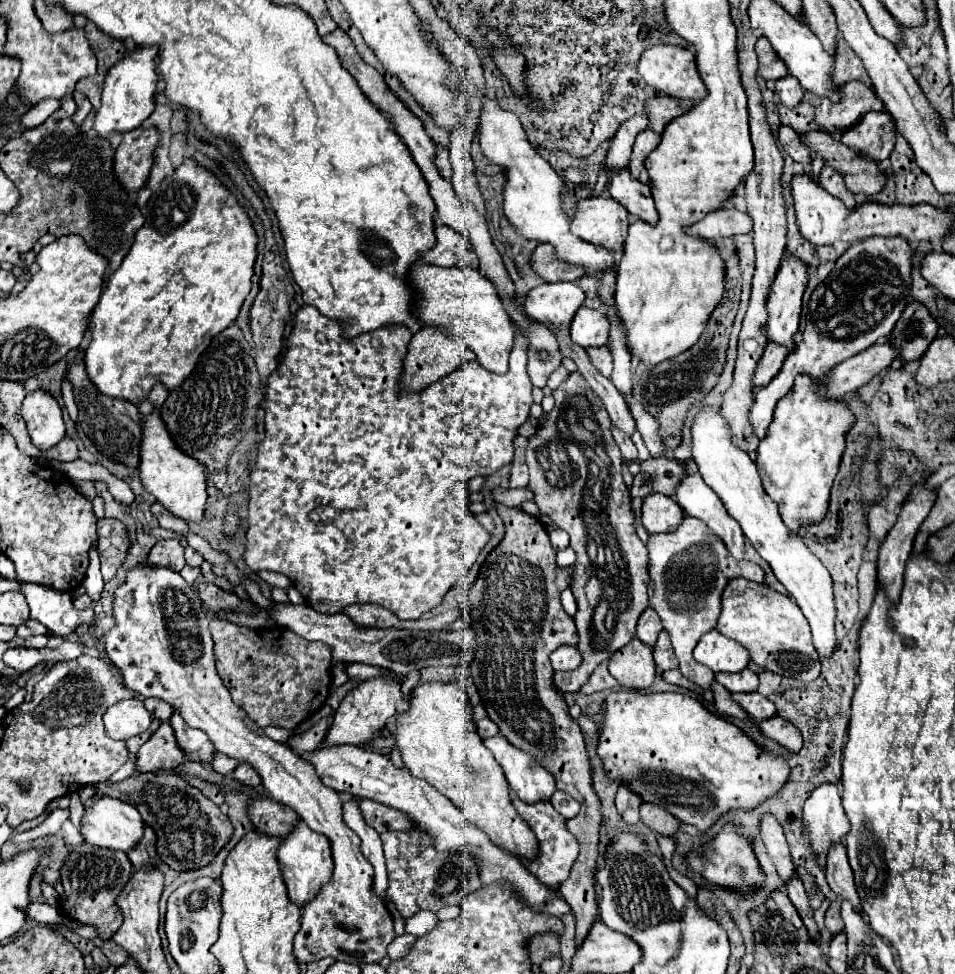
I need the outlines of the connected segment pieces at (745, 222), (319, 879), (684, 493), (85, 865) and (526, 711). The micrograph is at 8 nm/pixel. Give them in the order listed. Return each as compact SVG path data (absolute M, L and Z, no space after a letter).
M736 208L714 210L714 212L706 214L700 222L686 228L688 236L698 236L704 240L728 238L728 236L736 236L736 234L750 234L750 232L752 232L750 216Z
M300 822L290 836L282 838L282 844L278 848L278 860L282 864L288 896L298 908L304 908L310 900L314 900L314 896L318 896L322 884L326 884L326 880L330 880L332 870L334 870L330 840L326 836L310 830L304 822Z
M690 458L690 460L684 460L684 462L686 462L686 472L688 472L688 476L686 476L686 478L680 482L680 486L678 486L676 502L684 508L684 512L686 512L688 516L694 516L694 518L702 520L702 522L726 544L728 552L730 552L736 560L744 560L744 558L746 558L746 556L744 556L744 534L742 534L742 530L740 530L740 524L736 524L734 518L730 518L730 514L726 512L722 500L720 500L720 498L714 494L714 490L702 480L702 476L698 474L698 468L696 468L694 460Z
M80 844L76 846L76 852L72 852L70 858L64 862L60 874L64 886L60 906L64 914L72 920L98 928L100 938L108 940L122 926L122 912L116 904L116 898L118 892L122 892L124 884L128 884L132 874L132 864L128 862L128 856L124 852Z
M498 504L498 514L504 520L506 532L502 542L490 552L486 562L480 568L480 574L476 582L466 590L466 624L474 632L474 658L468 664L472 672L472 680L478 688L478 694L482 698L482 704L488 712L488 718L498 724L500 734L506 736L510 744L516 748L532 752L546 768L556 778L556 788L568 792L572 798L580 802L580 812L576 818L568 820L570 832L578 838L580 844L580 854L578 860L572 866L570 878L558 888L562 898L568 902L572 908L574 920L576 920L576 946L582 946L582 940L588 936L592 924L598 920L598 892L594 890L594 872L598 866L598 838L600 838L600 822L602 822L602 812L600 812L600 800L592 788L592 768L590 768L590 756L586 752L586 742L584 736L574 724L574 720L568 714L568 706L564 702L564 694L558 692L552 684L552 668L548 656L558 650L560 646L576 646L578 634L576 634L576 624L574 618L564 614L564 608L560 604L560 592L570 586L570 574L564 570L560 574L560 584L556 582L556 552L550 546L548 540L548 530L530 514L524 514L518 508L510 508L504 504Z

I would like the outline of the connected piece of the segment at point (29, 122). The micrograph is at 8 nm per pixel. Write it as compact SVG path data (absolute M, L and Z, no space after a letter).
M42 100L36 108L32 108L30 112L20 116L20 126L22 128L34 128L40 126L50 114L54 114L54 110L60 106L58 100Z

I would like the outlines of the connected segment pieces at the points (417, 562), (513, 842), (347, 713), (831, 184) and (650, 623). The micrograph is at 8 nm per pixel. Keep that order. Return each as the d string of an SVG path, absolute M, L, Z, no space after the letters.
M302 306L294 312L294 318L292 318L292 330L290 334L286 336L286 350L284 350L284 358L278 360L278 366L276 370L272 372L272 376L266 380L266 390L264 390L264 402L260 404L260 408L264 410L264 440L258 444L258 452L256 452L256 462L254 462L254 468L250 470L250 504L248 504L248 530L246 530L246 554L244 554L244 560L246 564L258 572L258 570L272 570L272 572L280 572L284 576L288 576L292 580L292 584L296 586L296 590L304 596L304 600L318 612L326 612L326 614L336 614L336 612L342 612L344 606L348 604L378 604L378 606L384 606L388 608L390 612L394 612L398 618L402 620L416 620L420 618L424 612L432 610L436 604L442 602L444 594L448 592L448 588L460 578L460 576L466 576L470 566L474 564L478 552L484 548L484 544L488 542L490 534L476 522L474 514L468 510L468 498L466 494L462 494L462 498L458 500L458 508L456 508L456 500L454 496L450 494L450 488L454 484L468 484L470 478L474 476L482 476L482 474L492 474L496 472L498 468L506 466L512 462L512 456L514 456L514 446L512 446L512 438L516 436L516 430L518 426L528 418L528 412L530 412L530 404L532 404L532 384L530 384L530 378L526 374L526 342L528 342L528 336L526 336L526 330L524 328L518 328L518 324L512 322L512 328L514 328L514 346L512 346L512 352L510 352L510 370L500 376L500 374L494 374L494 372L488 372L486 368L482 368L478 362L462 362L454 372L450 372L444 380L438 380L434 382L432 386L428 386L426 390L418 392L418 394L402 394L398 390L398 380L400 380L400 374L402 374L402 360L406 356L406 348L408 348L408 342L412 338L412 332L410 328L406 328L404 324L388 324L388 328L376 328L374 332L364 332L362 336L354 336L354 340L342 340L342 328L338 328L338 324L334 324L334 320L326 320L326 316L322 316L316 308L310 308L310 306Z
M420 684L414 690L408 712L402 716L396 714L396 718L396 746L406 768L416 778L430 782L450 798L470 822L490 836L494 844L516 856L534 858L538 852L534 832L530 832L530 826L514 810L504 772L476 734L472 706L466 692L456 684Z
M370 678L360 682L340 704L340 708L334 712L332 726L324 738L324 746L342 746L342 744L368 744L374 740L384 728L390 716L396 714L396 706L402 700L400 684L396 680L386 678Z
M824 166L824 168L822 168L822 174L820 174L820 186L822 186L826 192L830 192L834 198L842 200L842 202L846 204L846 208L854 208L854 206L856 206L854 194L846 190L846 186L844 186L844 182L842 182L842 176L840 176L836 170Z
M646 608L646 610L642 612L642 616L638 618L636 638L642 640L642 642L648 644L648 646L654 646L658 634L660 634L660 630L662 630L662 624L660 624L658 614L656 614L652 608Z

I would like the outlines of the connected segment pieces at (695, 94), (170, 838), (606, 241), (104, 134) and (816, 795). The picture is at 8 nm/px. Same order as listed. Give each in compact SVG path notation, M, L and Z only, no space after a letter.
M658 44L658 46L652 46L652 48L644 50L642 56L640 56L640 62L638 62L638 74L642 76L642 80L648 86L652 86L658 92L662 92L666 96L672 96L672 98L702 100L706 96L706 86L698 76L694 54L686 48L680 48L680 46Z
M136 772L130 778L116 784L100 782L96 786L94 798L102 794L114 796L118 800L126 800L138 808L146 824L152 826L158 836L158 844L156 844L158 854L170 868L178 872L206 866L232 836L230 818L210 798L206 798L202 790L190 786L184 778L176 774Z
M594 196L578 202L570 230L586 242L608 248L618 260L622 256L628 226L626 208L608 196Z
M138 48L134 54L124 56L116 66L110 68L104 92L102 92L102 106L94 116L94 130L100 138L108 138L114 132L130 132L138 128L154 110L154 90L158 82L156 74L156 48Z
M820 784L814 788L804 804L804 824L810 828L810 840L814 840L814 848L820 854L818 864L824 868L828 846L844 840L850 830L836 784Z

